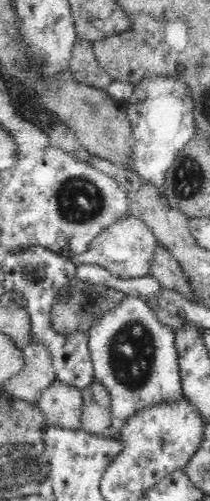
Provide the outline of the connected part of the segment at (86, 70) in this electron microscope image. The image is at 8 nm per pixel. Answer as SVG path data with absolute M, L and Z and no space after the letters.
M77 37L70 58L70 72L81 83L94 88L107 89L113 78L101 67L91 41Z

